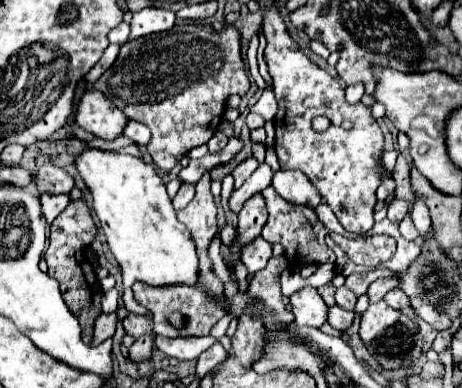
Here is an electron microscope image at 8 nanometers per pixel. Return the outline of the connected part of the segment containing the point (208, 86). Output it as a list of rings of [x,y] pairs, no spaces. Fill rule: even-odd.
[[[175,24],[167,32],[129,40],[121,46],[117,60],[101,76],[101,80],[93,84],[93,88],[101,90],[127,118],[149,126],[151,140],[147,150],[159,168],[171,170],[191,148],[207,144],[207,140],[217,132],[227,96],[243,96],[249,90],[249,78],[241,60],[239,32],[233,26],[225,26],[217,32],[213,30],[213,26]]]

